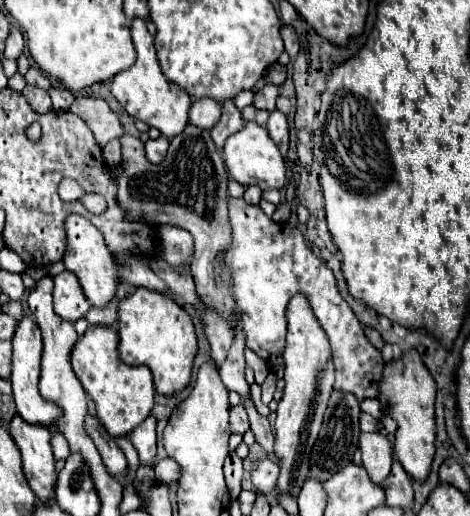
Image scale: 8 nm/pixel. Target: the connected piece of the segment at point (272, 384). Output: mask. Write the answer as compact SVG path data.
M268 373L268 377L266 377L266 381L262 383L262 403L270 403L272 401L272 397L274 397L274 391L276 391L276 375L274 373Z

